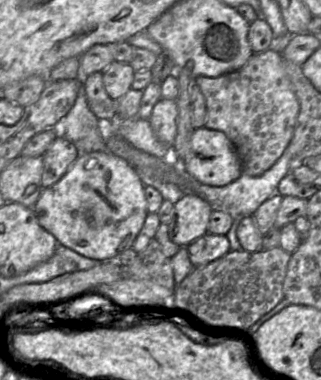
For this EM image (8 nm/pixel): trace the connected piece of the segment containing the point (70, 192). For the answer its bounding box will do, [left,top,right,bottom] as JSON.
[33,152,149,260]

